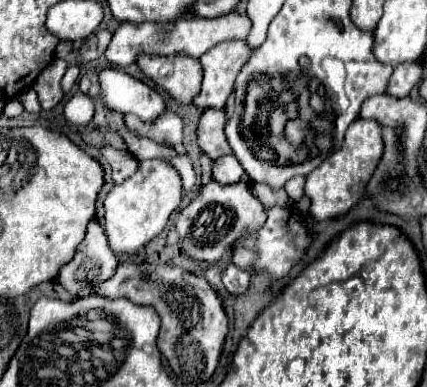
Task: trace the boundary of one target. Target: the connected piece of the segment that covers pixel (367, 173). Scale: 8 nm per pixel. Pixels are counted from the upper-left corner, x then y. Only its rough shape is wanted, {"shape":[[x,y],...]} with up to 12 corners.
{"shape":[[361,117],[343,147],[307,175],[317,221],[365,195],[383,155],[383,125]]}

